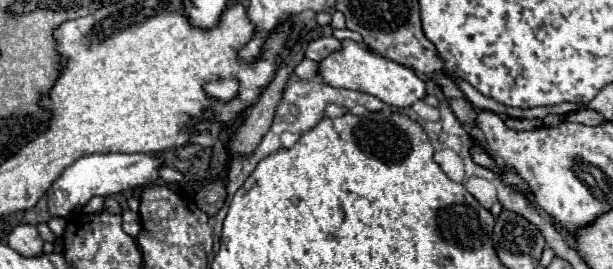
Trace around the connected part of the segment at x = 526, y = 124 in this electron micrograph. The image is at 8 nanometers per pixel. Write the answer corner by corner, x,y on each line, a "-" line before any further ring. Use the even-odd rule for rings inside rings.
508,117
505,120
505,124
508,128
519,131
537,129
543,126
541,119
521,119
512,117

